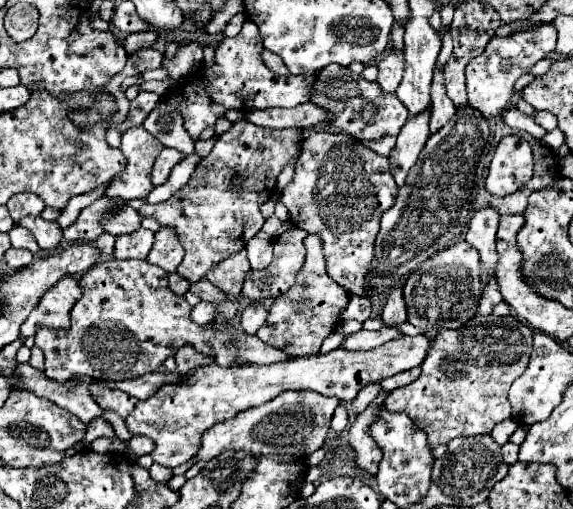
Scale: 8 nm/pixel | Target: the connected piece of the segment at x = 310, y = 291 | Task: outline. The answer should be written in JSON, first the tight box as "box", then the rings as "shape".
{"box":[256,234,350,356],"shape":[[[310,234],[306,238],[306,250],[308,250],[308,254],[306,254],[304,266],[296,274],[296,284],[290,286],[290,290],[286,294],[280,294],[274,300],[266,322],[262,324],[262,328],[256,334],[258,338],[266,340],[268,346],[274,346],[290,356],[318,354],[324,338],[332,334],[334,326],[338,324],[340,312],[346,308],[346,304],[350,300],[350,294],[346,290],[342,290],[342,286],[338,286],[326,274],[324,258],[322,258],[322,254],[316,254],[316,250],[322,250],[322,242],[318,236]]]}

